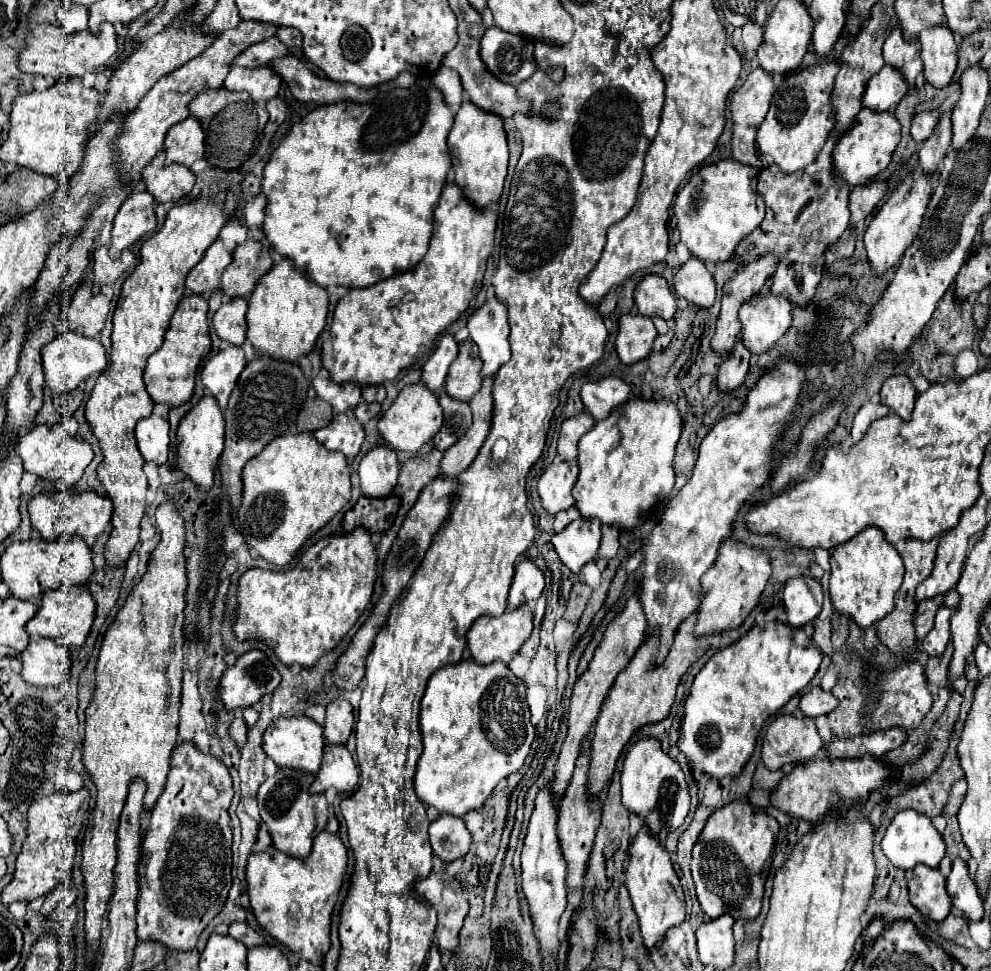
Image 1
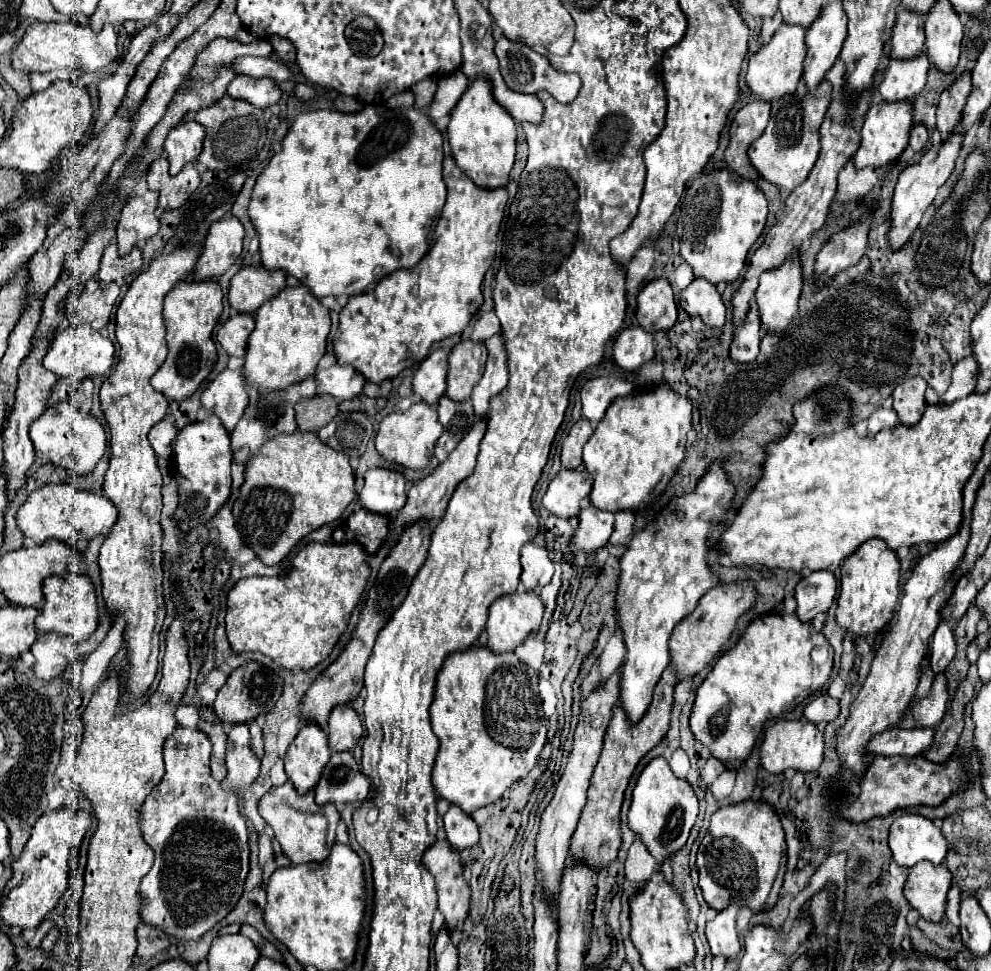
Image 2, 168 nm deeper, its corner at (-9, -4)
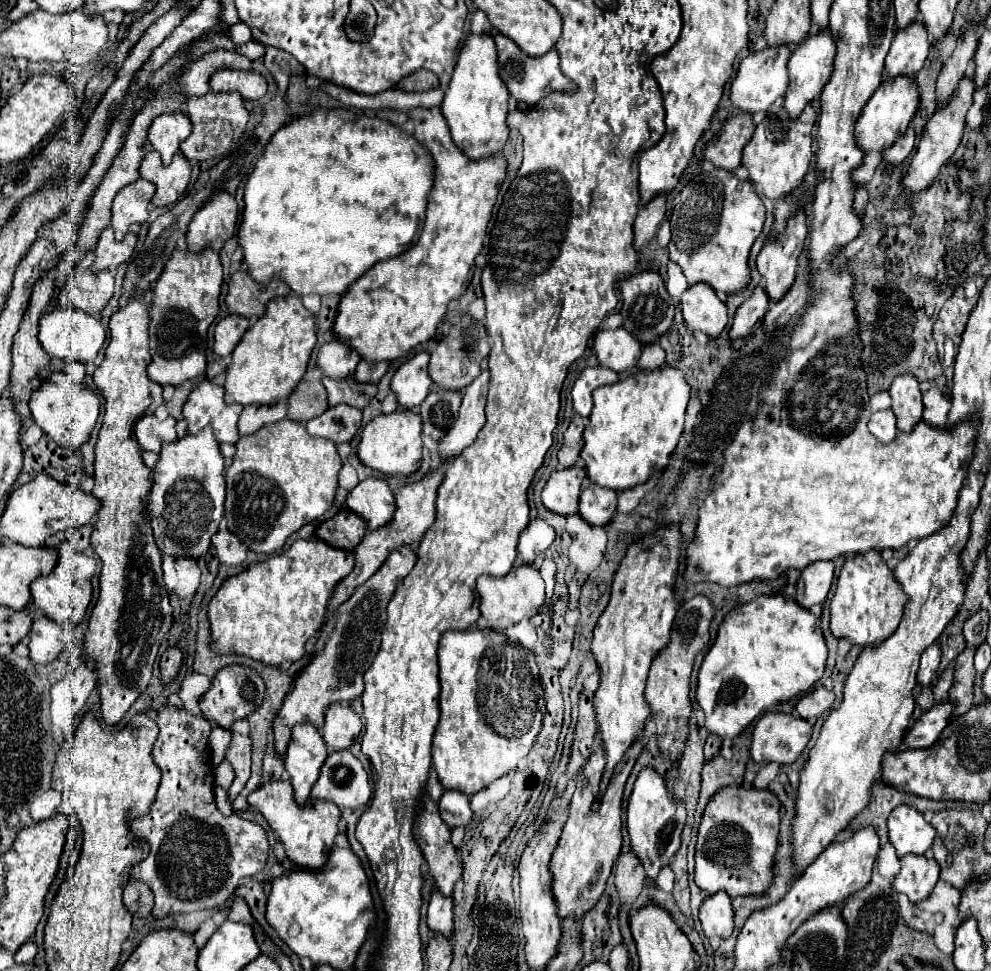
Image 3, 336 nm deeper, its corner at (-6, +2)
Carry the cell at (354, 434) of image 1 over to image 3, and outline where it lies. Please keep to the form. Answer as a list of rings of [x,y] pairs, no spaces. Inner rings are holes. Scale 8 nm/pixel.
[[[338,404],[328,408],[324,414],[312,418],[306,424],[306,428],[310,436],[328,438],[334,444],[340,444],[340,442],[350,442],[354,438],[354,434],[360,428],[360,422],[362,422],[362,412],[358,408]]]

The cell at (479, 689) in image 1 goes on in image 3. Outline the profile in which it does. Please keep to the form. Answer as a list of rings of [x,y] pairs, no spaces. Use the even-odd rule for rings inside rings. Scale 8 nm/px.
[[[448,630],[440,638],[440,722],[432,740],[432,762],[446,790],[438,800],[440,816],[448,826],[466,826],[472,820],[468,796],[490,786],[496,778],[508,774],[530,752],[542,724],[544,688],[538,674],[536,654],[530,654],[518,642],[510,642],[498,630]]]

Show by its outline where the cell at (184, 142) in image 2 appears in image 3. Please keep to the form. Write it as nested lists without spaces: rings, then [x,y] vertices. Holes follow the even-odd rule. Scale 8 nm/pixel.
[[[184,112],[162,114],[152,120],[148,128],[148,140],[156,152],[162,156],[162,164],[170,164],[178,146],[190,136],[192,124]]]

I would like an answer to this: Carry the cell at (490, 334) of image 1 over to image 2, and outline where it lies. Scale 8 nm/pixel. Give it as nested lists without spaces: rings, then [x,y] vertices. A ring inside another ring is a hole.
[[[501,332],[487,338],[483,344],[489,352],[487,366],[485,366],[485,374],[483,374],[481,382],[473,388],[473,394],[471,394],[477,416],[485,416],[489,412],[491,396],[499,394],[509,382],[507,350],[505,350],[505,338],[501,338]]]

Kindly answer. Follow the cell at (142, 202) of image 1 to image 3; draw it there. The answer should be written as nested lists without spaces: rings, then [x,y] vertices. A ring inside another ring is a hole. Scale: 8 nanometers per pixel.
[[[138,178],[124,186],[112,202],[112,228],[116,240],[122,240],[134,224],[142,224],[148,218],[148,202],[154,196],[154,184]]]

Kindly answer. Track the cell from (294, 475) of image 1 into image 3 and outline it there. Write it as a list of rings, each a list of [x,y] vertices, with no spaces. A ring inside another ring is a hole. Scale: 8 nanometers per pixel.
[[[300,380],[288,398],[288,420],[266,424],[236,442],[236,454],[224,472],[224,516],[228,530],[254,552],[272,554],[280,550],[290,534],[318,520],[334,502],[342,460],[330,440],[310,436],[304,426],[308,420],[326,412],[326,396],[320,380]]]

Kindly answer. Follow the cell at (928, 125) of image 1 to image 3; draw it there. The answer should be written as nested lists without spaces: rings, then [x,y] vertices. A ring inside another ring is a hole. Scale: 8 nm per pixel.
[[[910,126],[886,152],[882,152],[882,160],[890,166],[900,166],[912,152],[914,148],[914,128]]]

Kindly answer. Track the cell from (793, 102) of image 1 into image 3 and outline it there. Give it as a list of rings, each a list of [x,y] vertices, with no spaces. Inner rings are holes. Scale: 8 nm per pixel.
[[[782,98],[772,104],[772,108],[762,116],[762,120],[756,124],[756,132],[752,140],[746,144],[742,152],[742,166],[748,170],[750,182],[756,186],[756,190],[768,198],[778,200],[786,194],[790,194],[798,184],[802,184],[808,164],[814,156],[812,152],[812,128],[816,124],[816,112],[810,106],[804,108],[798,120],[790,120],[788,114],[782,110]]]

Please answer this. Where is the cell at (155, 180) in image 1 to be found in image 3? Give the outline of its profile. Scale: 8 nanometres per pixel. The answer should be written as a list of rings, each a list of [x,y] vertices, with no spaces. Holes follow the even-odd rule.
[[[156,150],[146,154],[146,158],[140,164],[140,176],[144,180],[150,180],[152,184],[156,184],[156,194],[152,198],[152,204],[154,206],[174,204],[188,188],[190,170],[192,170],[192,166],[184,158],[182,152],[174,154],[174,160],[170,162],[170,166],[162,164]]]

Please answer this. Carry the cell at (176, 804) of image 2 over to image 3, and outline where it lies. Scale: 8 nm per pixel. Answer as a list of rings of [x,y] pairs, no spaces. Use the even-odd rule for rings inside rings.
[[[164,706],[156,724],[160,728],[158,738],[154,742],[154,762],[162,772],[162,782],[158,786],[156,800],[150,812],[144,818],[138,818],[130,824],[134,834],[144,836],[150,842],[150,854],[132,870],[132,878],[144,880],[154,892],[154,918],[164,918],[174,912],[194,912],[194,910],[212,910],[226,904],[232,896],[240,880],[248,874],[258,874],[264,870],[268,862],[268,838],[266,830],[256,822],[248,822],[236,814],[222,816],[214,802],[214,770],[210,762],[210,722],[206,718],[194,716],[184,708]]]

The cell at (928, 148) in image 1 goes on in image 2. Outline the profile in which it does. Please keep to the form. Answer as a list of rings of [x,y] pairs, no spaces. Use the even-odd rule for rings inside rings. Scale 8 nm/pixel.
[[[963,74],[951,88],[941,94],[937,108],[937,130],[941,138],[949,138],[955,126],[961,122],[961,110],[965,108],[965,100],[971,94],[971,76]]]

